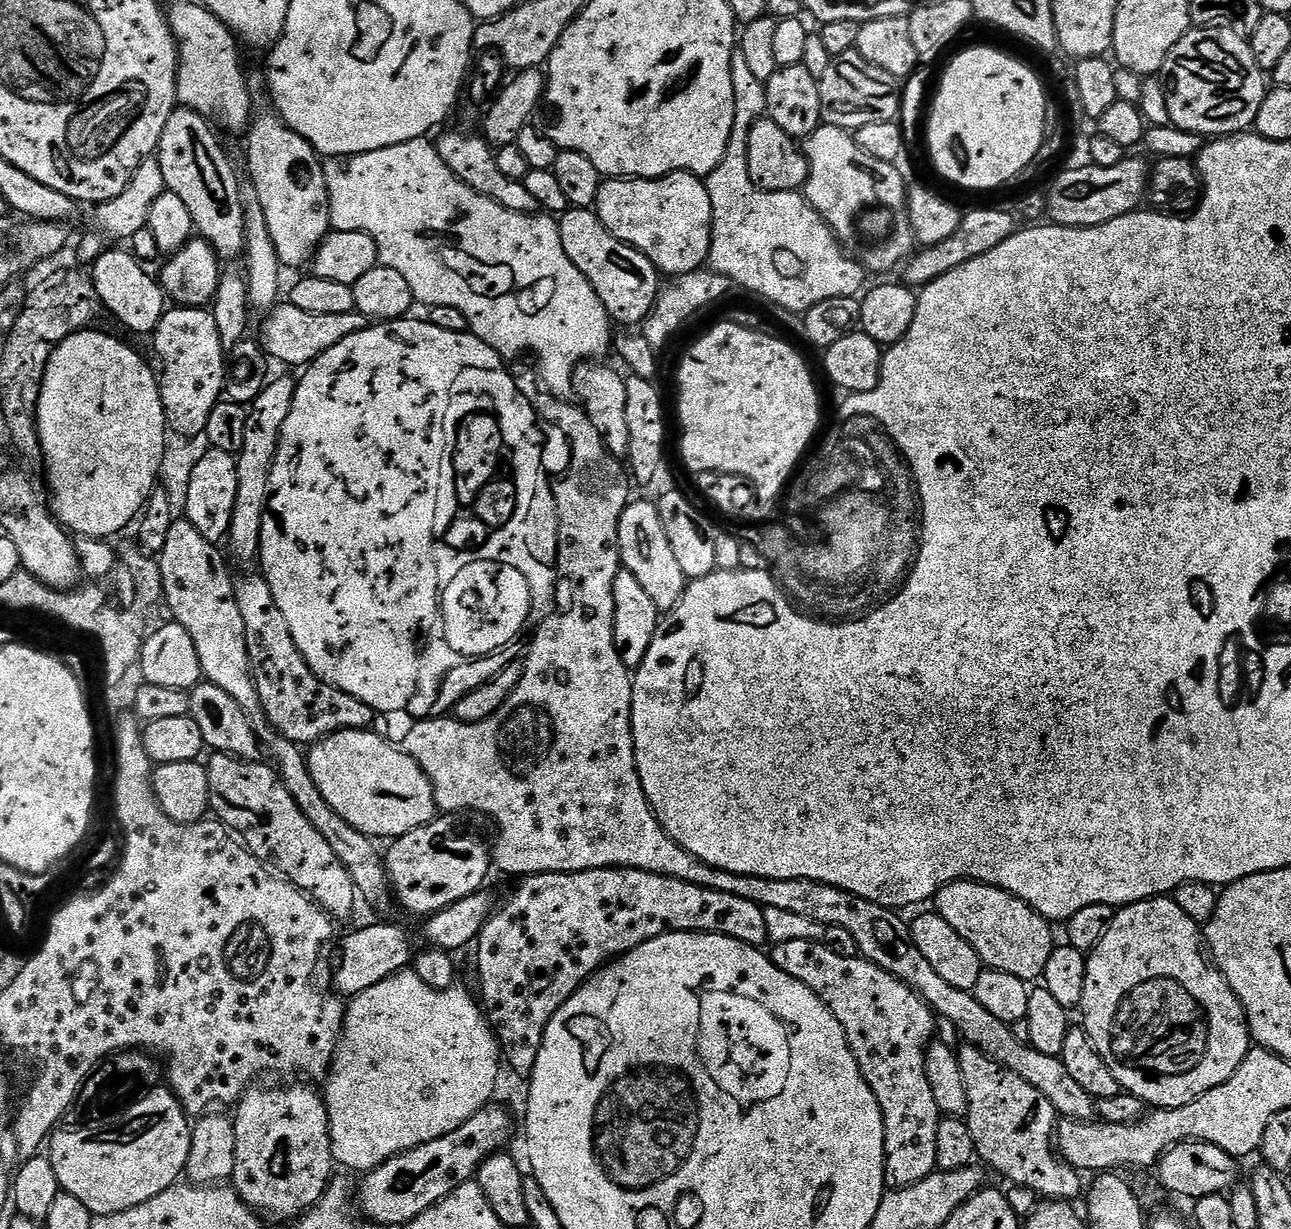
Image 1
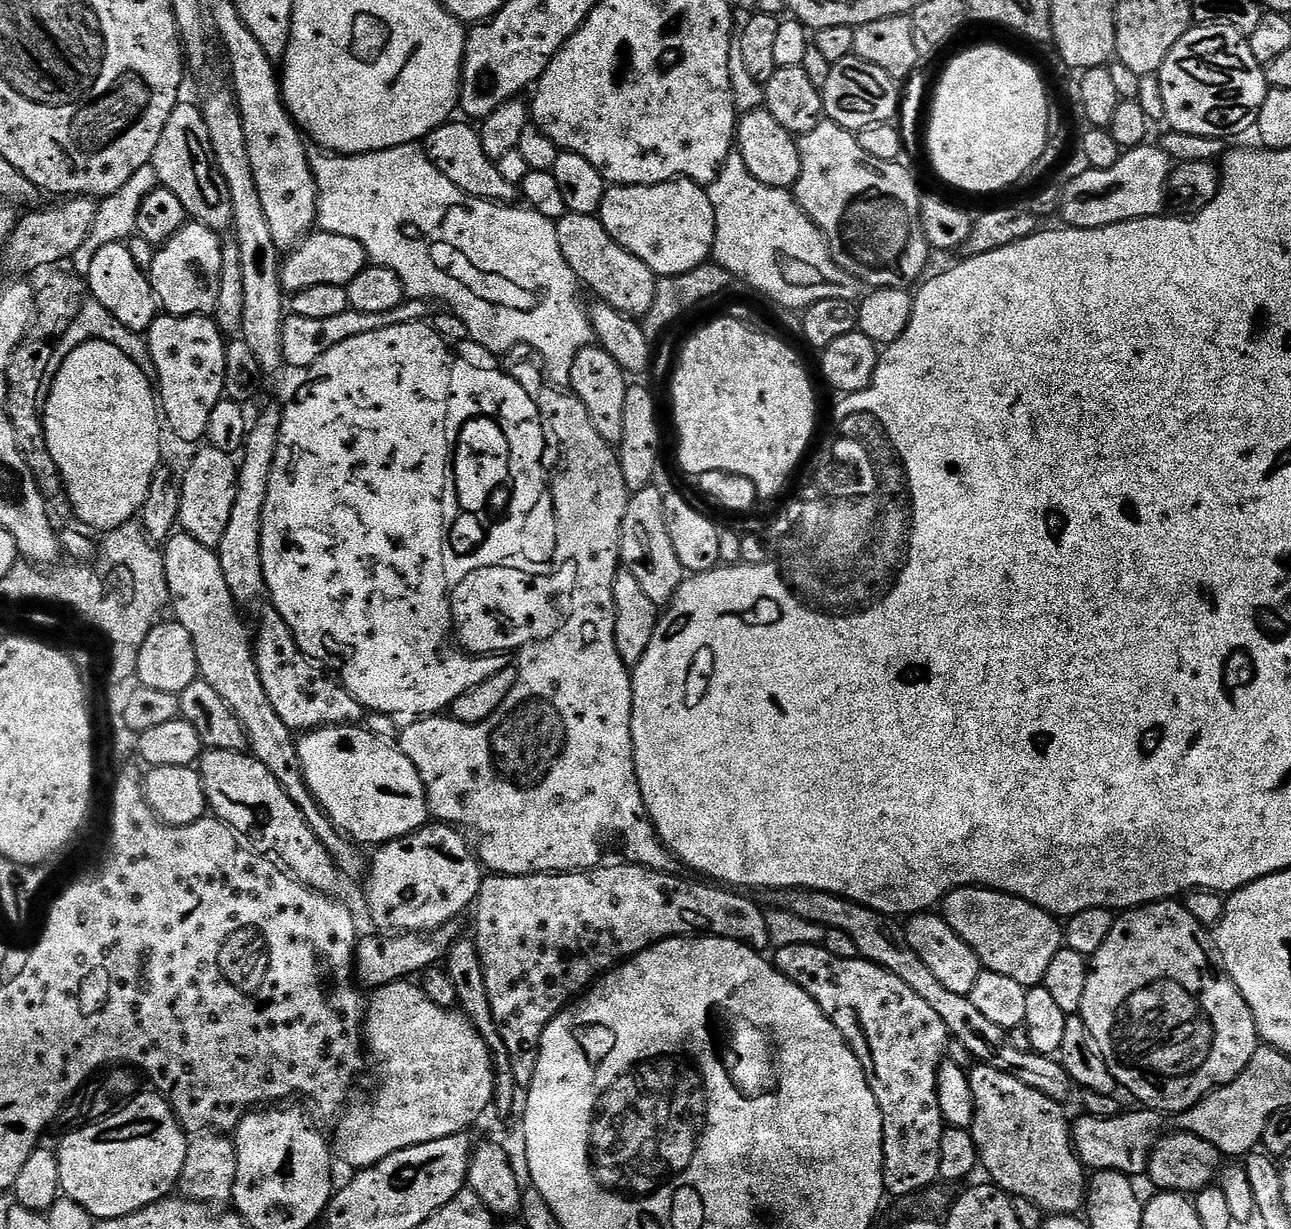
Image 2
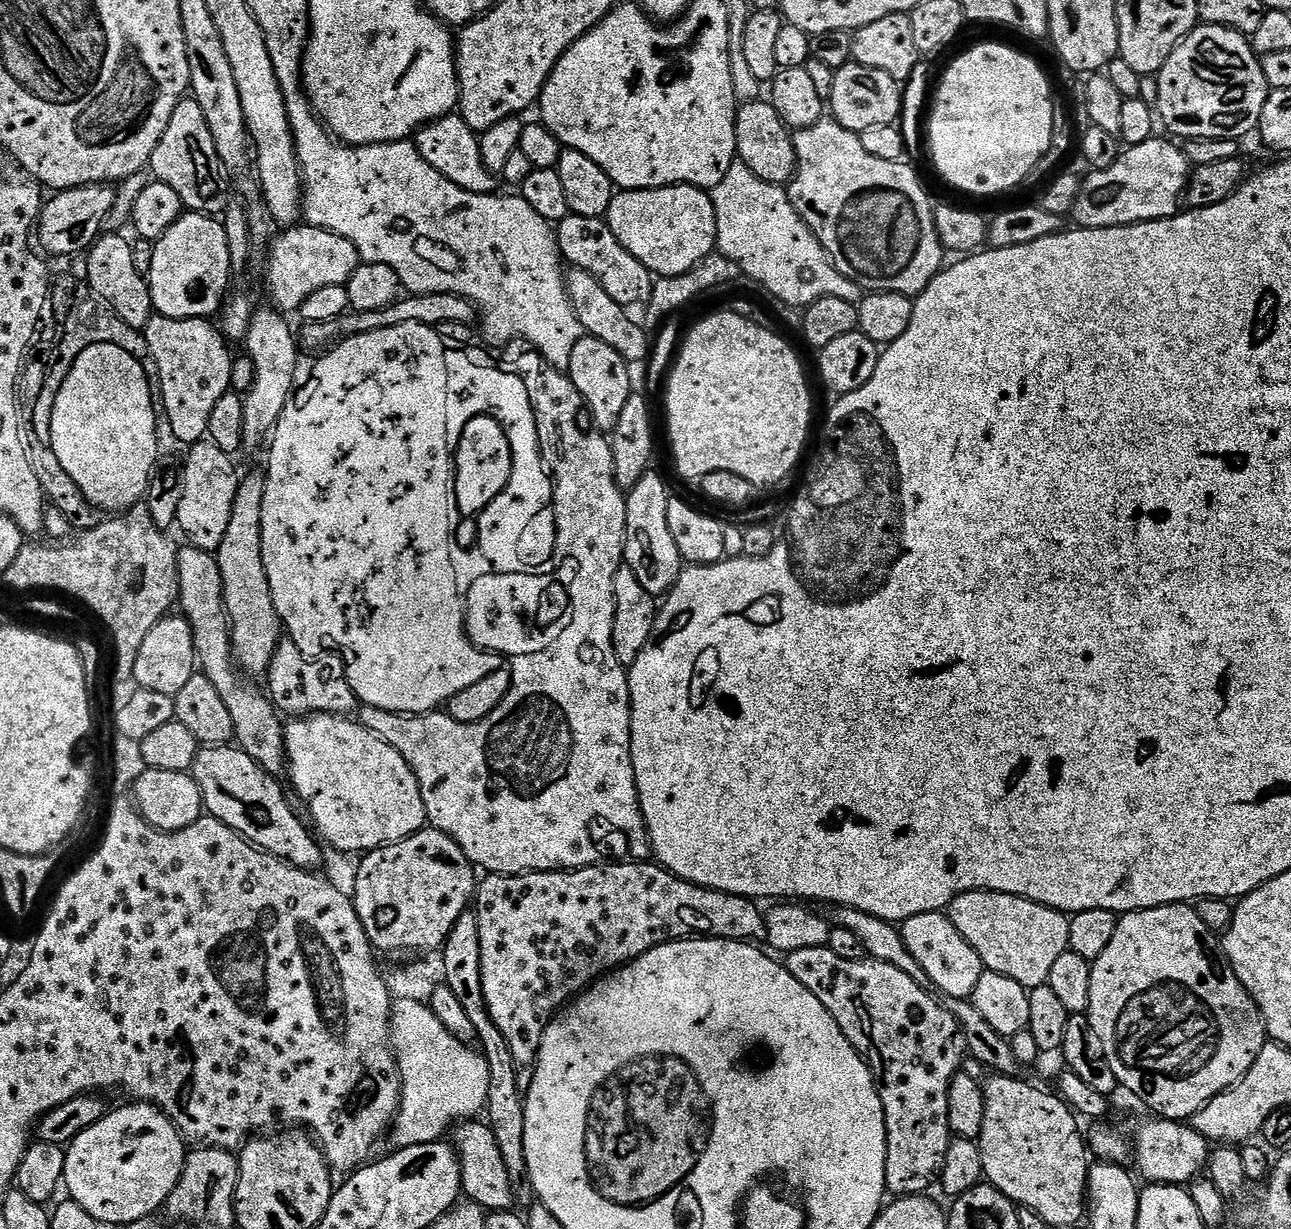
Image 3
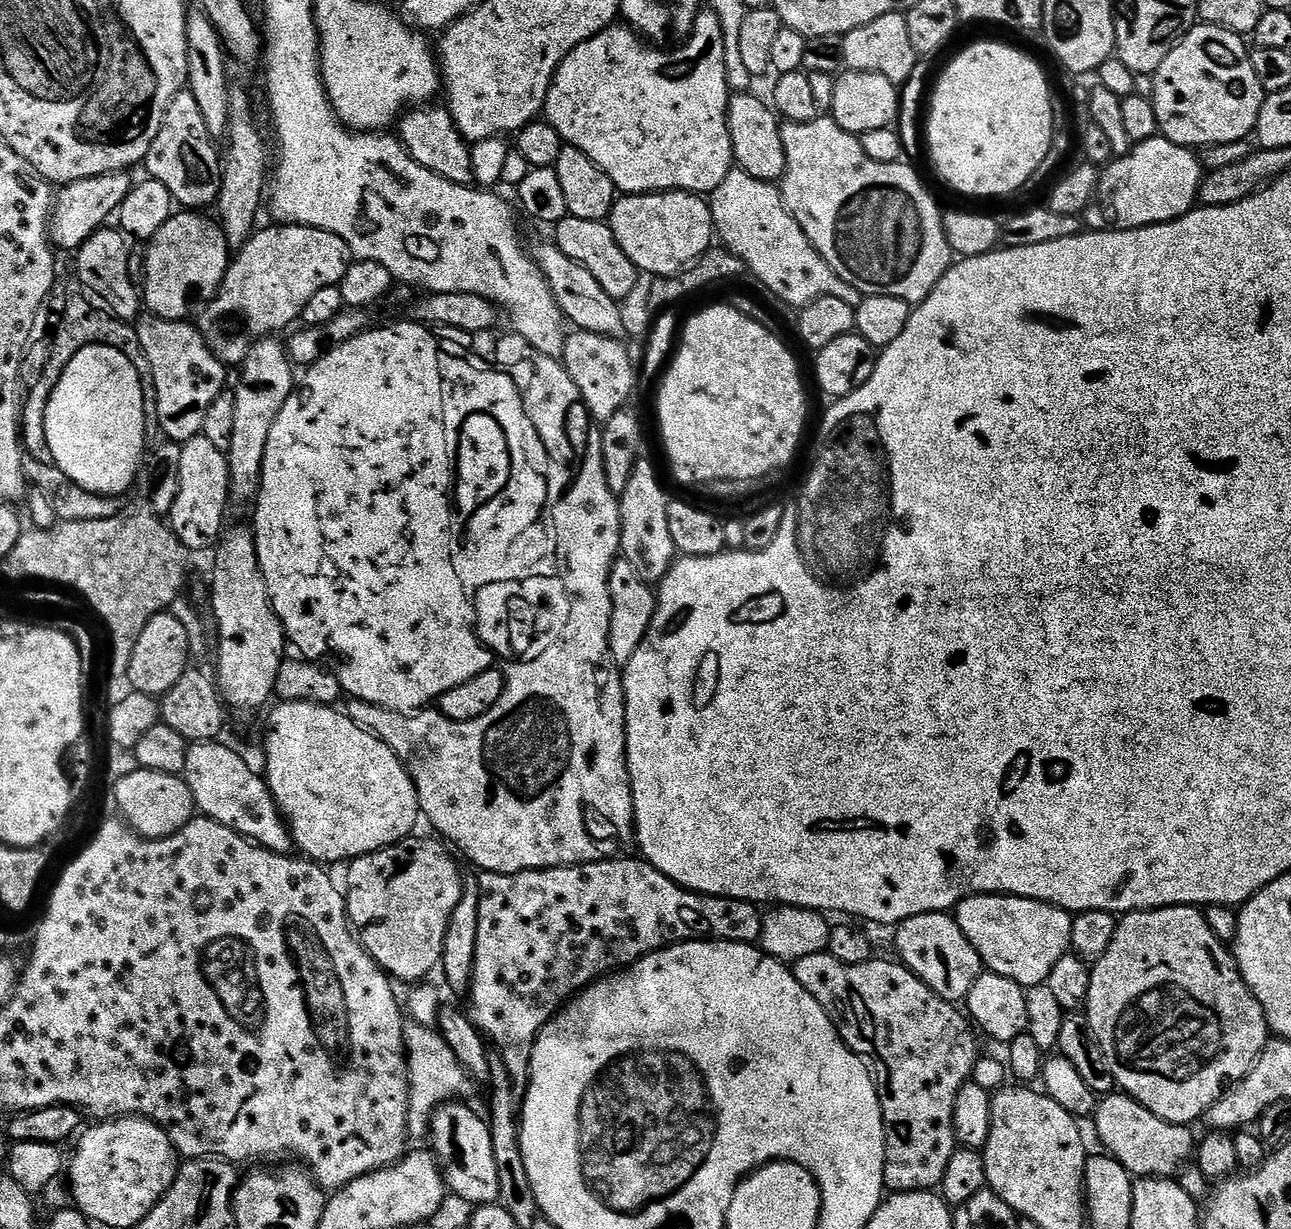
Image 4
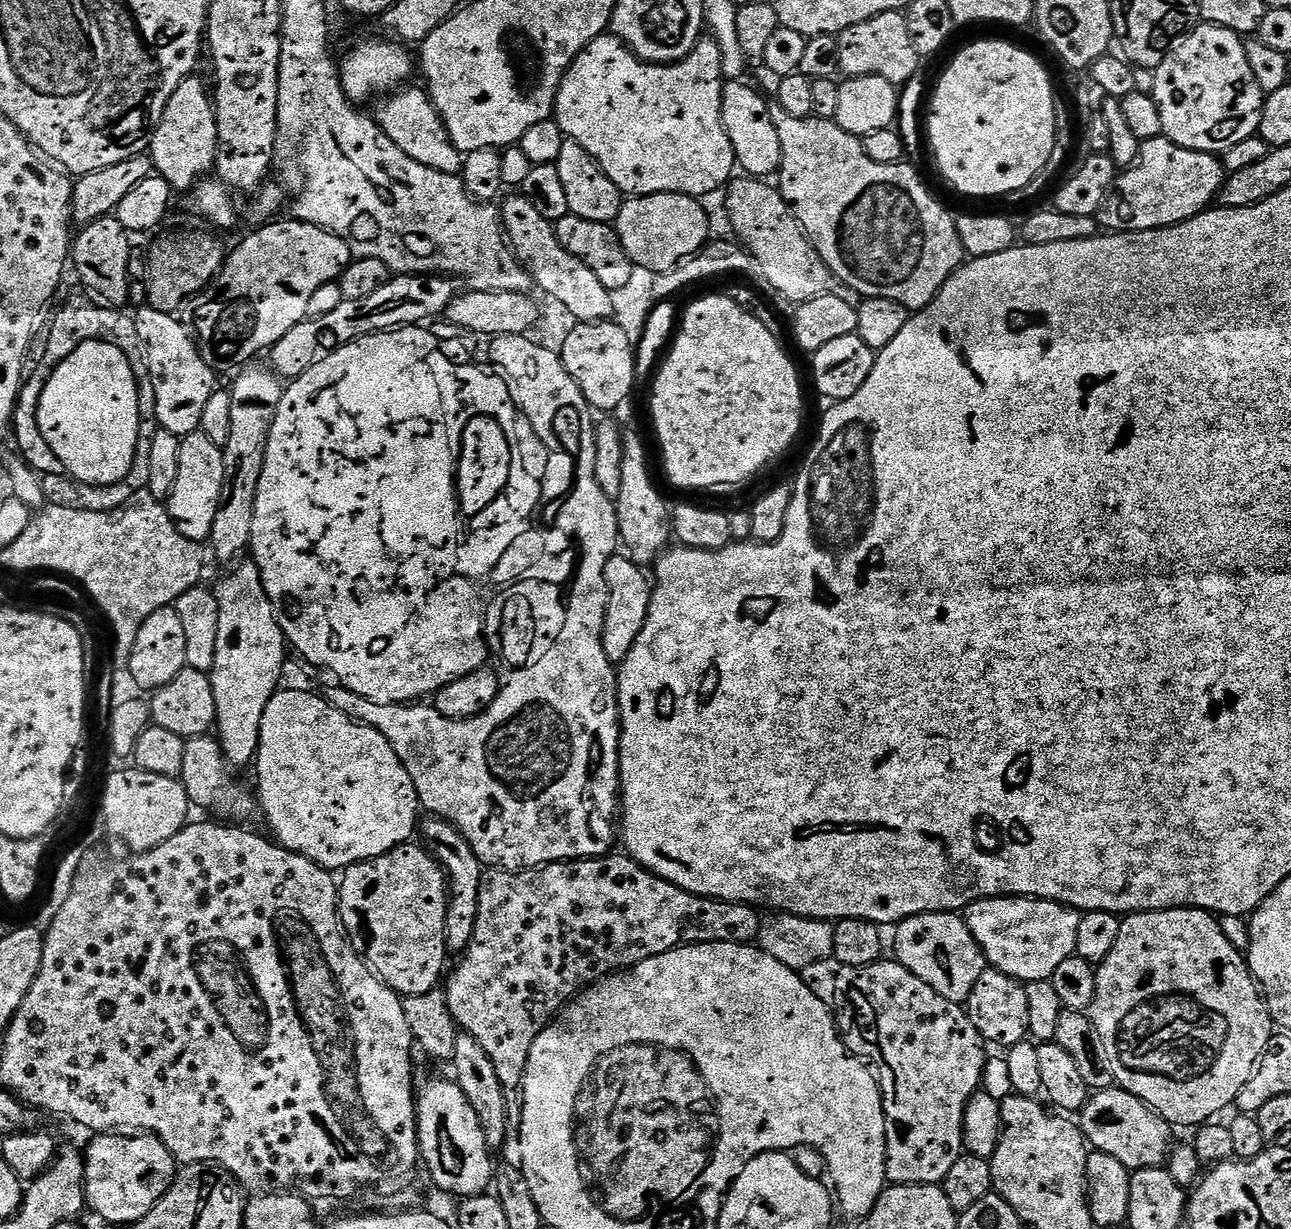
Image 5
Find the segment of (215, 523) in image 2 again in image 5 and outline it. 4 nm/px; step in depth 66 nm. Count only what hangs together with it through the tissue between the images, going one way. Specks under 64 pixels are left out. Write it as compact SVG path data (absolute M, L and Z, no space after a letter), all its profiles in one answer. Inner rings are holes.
M202 431L191 432L180 441L178 454L178 478L174 478L172 492L168 495L166 507L178 534L197 542L209 539L214 530L214 518L218 515L218 506L222 498L224 485L224 454L221 448L214 446L210 438Z

